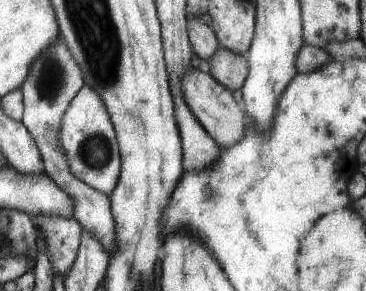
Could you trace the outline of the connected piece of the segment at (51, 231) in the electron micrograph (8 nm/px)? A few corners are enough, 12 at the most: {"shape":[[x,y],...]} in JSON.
{"shape":[[33,217],[57,275],[77,259],[83,227],[73,219]]}

